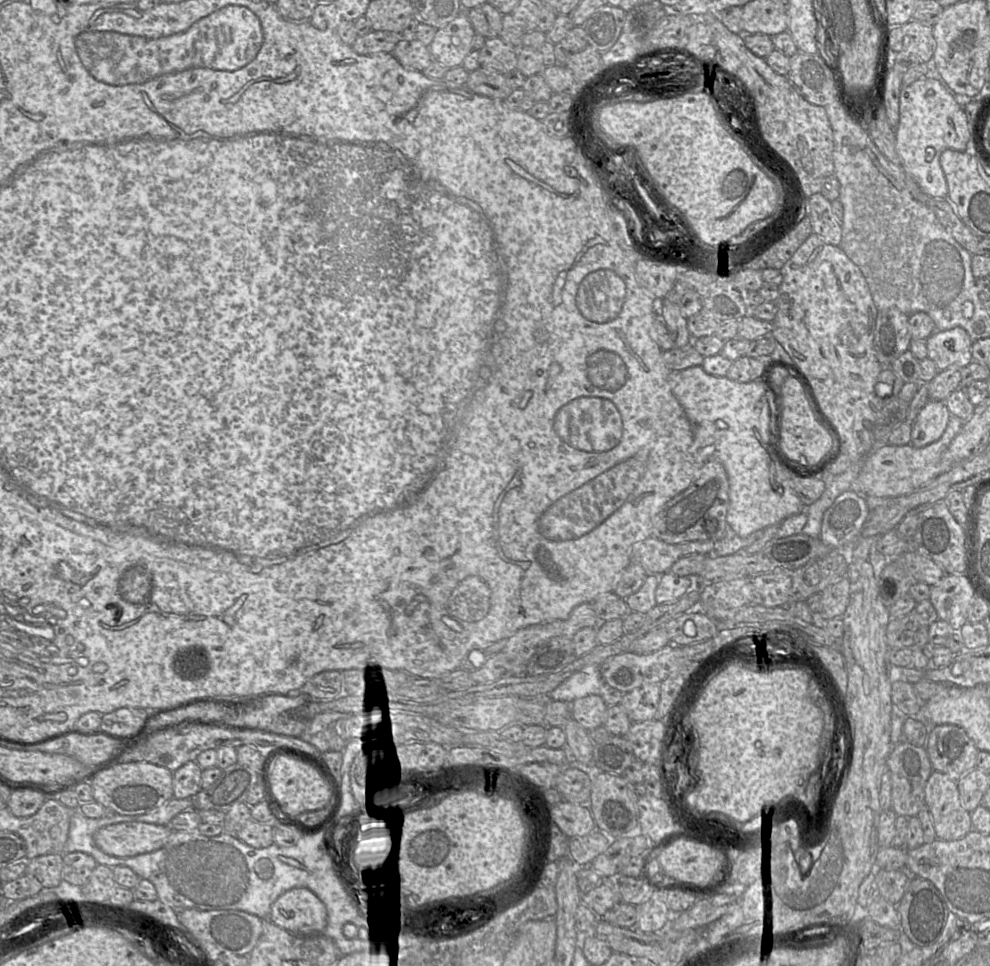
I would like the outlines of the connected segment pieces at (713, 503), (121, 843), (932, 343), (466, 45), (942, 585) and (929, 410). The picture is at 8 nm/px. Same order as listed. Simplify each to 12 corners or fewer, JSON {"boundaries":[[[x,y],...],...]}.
{"boundaries":[[[709,459],[667,502],[653,537],[668,544],[722,539],[729,480]],[[121,822],[99,829],[104,853],[126,858],[161,848],[169,825]],[[961,327],[935,331],[928,358],[939,371],[973,361],[972,341]],[[462,11],[438,28],[429,45],[432,59],[461,66],[475,30]],[[946,574],[930,586],[938,619],[960,630],[973,590],[964,575]],[[929,400],[919,412],[911,445],[923,448],[945,432],[945,401]]]}

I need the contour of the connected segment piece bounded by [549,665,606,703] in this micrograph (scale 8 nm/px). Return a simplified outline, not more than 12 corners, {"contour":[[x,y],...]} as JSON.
{"contour":[[600,665],[575,672],[549,695],[572,703],[601,695],[605,685]]}

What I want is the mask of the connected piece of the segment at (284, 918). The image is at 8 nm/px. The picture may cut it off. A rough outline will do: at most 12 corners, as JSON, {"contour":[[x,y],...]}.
{"contour":[[311,890],[277,898],[267,919],[295,935],[320,935],[327,910]]}

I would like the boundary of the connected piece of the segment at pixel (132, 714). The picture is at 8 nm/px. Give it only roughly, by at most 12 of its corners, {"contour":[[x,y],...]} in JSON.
{"contour":[[140,708],[102,715],[101,729],[120,739],[143,735],[157,715]]}

